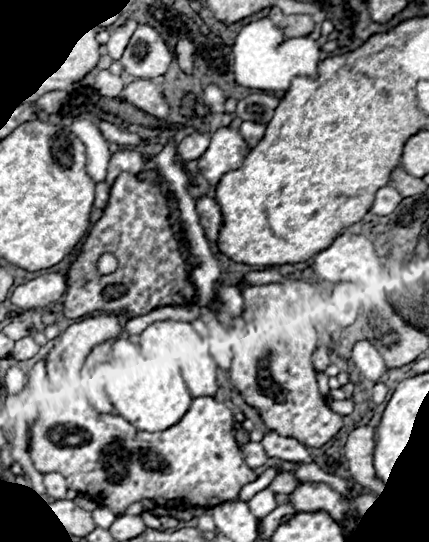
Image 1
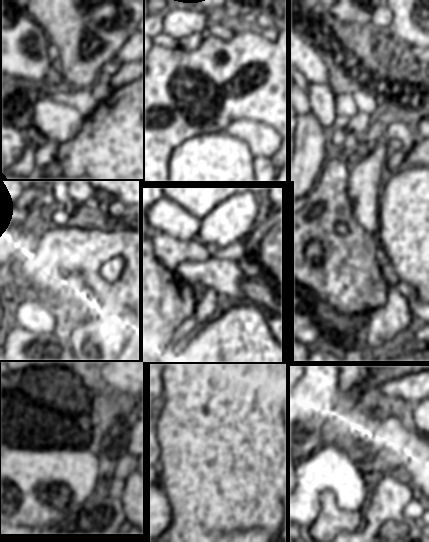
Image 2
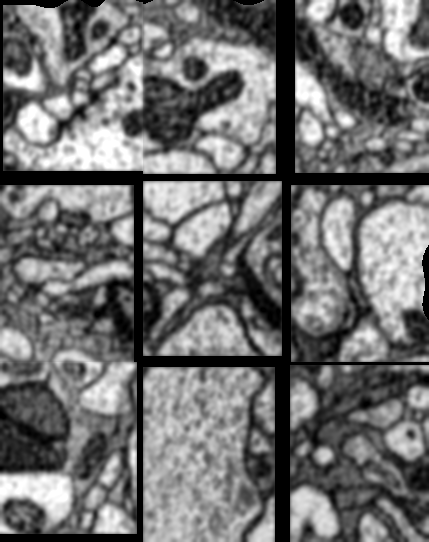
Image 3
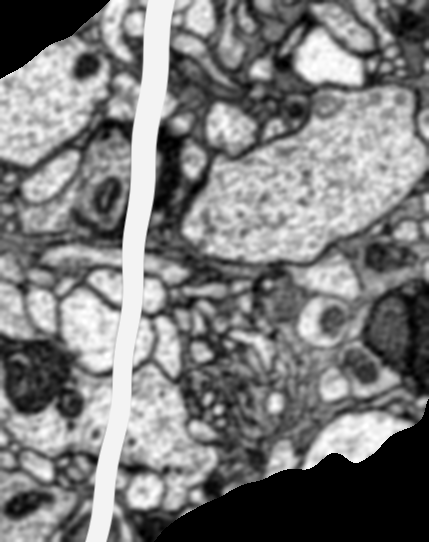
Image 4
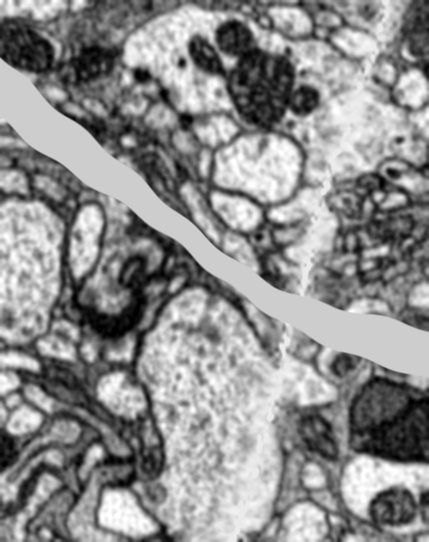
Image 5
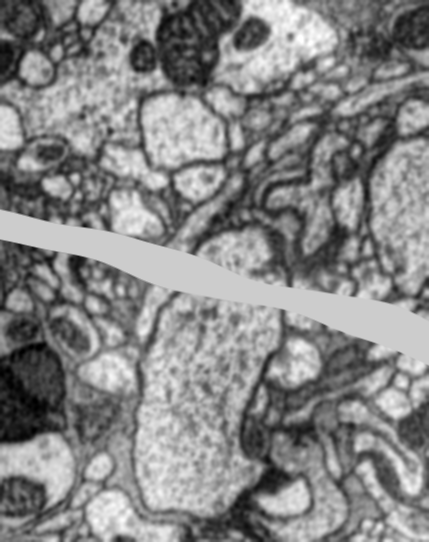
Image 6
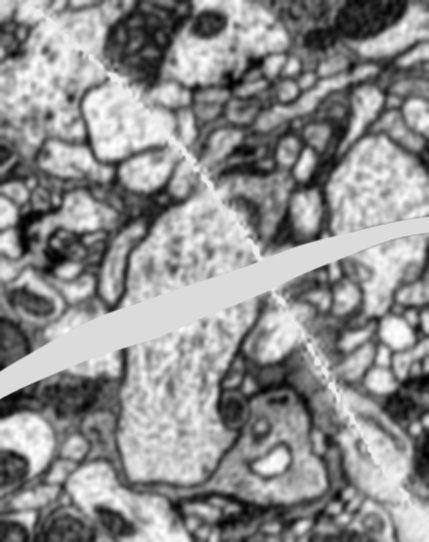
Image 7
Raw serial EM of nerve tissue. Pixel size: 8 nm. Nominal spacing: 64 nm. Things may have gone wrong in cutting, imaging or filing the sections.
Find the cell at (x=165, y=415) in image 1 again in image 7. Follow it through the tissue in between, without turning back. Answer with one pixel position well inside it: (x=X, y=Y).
(x=121, y=120)

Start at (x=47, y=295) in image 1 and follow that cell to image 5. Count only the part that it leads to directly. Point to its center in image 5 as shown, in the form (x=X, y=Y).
(x=83, y=243)

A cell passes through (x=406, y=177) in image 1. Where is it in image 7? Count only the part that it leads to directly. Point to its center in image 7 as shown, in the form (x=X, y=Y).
(x=56, y=476)

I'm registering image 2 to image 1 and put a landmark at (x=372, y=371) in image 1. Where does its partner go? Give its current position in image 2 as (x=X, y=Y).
(x=30, y=315)

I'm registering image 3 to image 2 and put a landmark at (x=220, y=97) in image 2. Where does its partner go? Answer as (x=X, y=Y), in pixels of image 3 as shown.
(x=188, y=110)

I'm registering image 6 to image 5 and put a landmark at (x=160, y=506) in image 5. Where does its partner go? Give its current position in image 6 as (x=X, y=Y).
(x=245, y=484)

